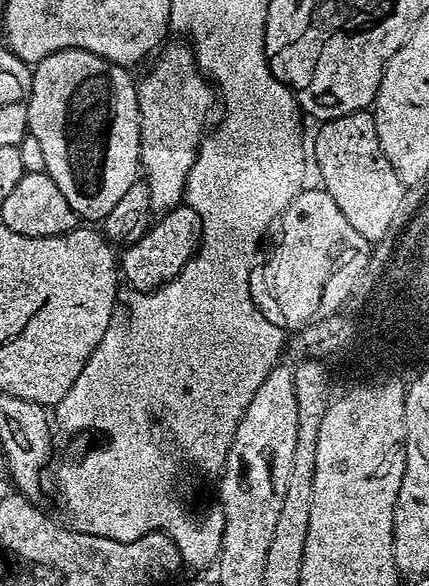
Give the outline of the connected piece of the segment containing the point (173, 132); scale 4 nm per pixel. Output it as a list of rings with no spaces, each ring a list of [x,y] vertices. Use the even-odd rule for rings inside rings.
[[[187,44],[167,45],[155,54],[156,62],[136,86],[142,181],[148,187],[149,206],[156,211],[181,204],[188,172],[200,148],[204,120],[212,109],[212,97],[214,101],[213,86],[196,66],[191,48]]]

